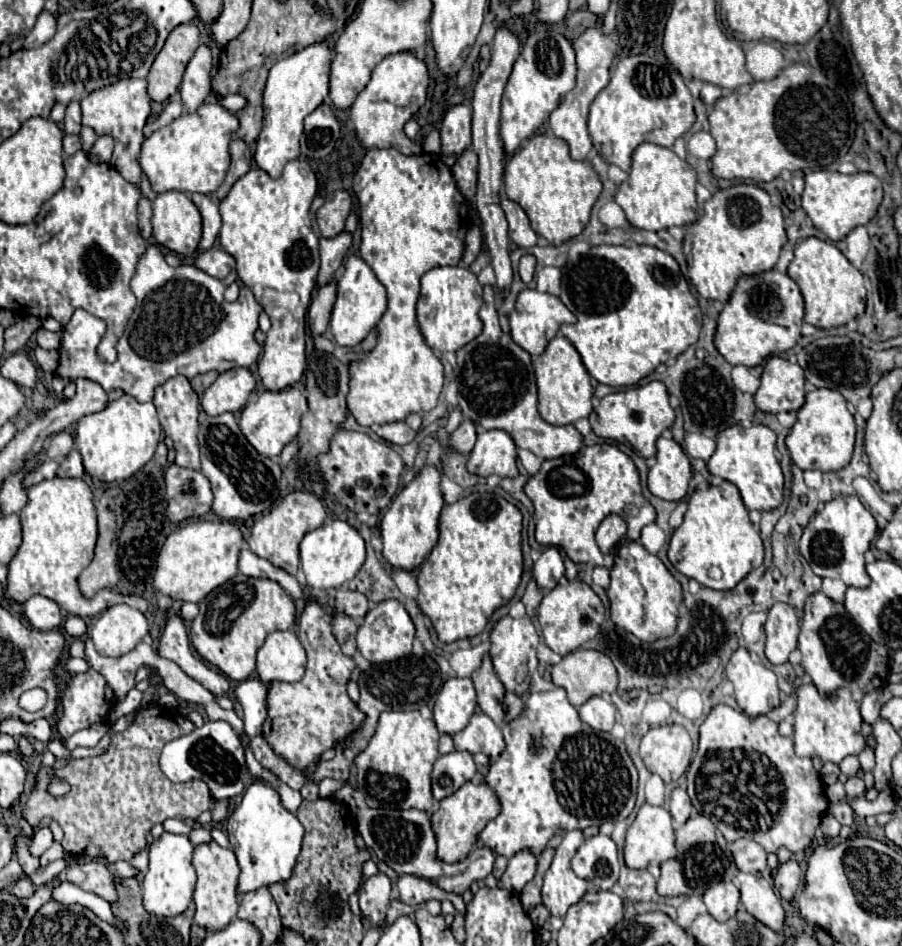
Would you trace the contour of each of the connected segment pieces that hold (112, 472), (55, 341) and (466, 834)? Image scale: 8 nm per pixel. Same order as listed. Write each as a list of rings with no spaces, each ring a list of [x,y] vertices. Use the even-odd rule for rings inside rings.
[[[127,394],[109,402],[101,412],[83,416],[75,434],[75,446],[83,456],[85,470],[103,482],[131,478],[153,458],[159,440],[161,426],[155,406],[151,402],[139,404],[133,396]]]
[[[39,328],[39,330],[35,332],[35,338],[37,338],[37,344],[39,344],[41,348],[45,348],[45,350],[49,350],[49,348],[59,348],[59,342],[61,342],[61,334],[49,332],[49,330],[45,330],[45,328]]]
[[[467,782],[455,794],[443,798],[439,802],[439,810],[431,814],[431,826],[437,840],[437,860],[449,862],[449,864],[463,860],[473,848],[473,842],[477,842],[479,832],[497,814],[499,814],[499,802],[495,800],[495,794],[491,792],[491,788],[487,788],[487,784],[475,786]]]

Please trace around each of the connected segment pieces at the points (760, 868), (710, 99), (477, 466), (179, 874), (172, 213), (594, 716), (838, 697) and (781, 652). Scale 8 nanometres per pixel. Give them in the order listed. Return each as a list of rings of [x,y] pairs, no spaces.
[[[735,840],[731,842],[731,852],[735,858],[735,864],[741,872],[765,872],[767,870],[767,852],[755,844],[755,840]]]
[[[703,84],[701,88],[701,100],[711,108],[715,104],[715,100],[721,96],[721,88],[715,84]]]
[[[487,430],[477,436],[475,448],[467,460],[467,472],[475,476],[497,474],[501,478],[517,476],[517,448],[513,438],[503,430]]]
[[[165,832],[157,842],[149,846],[149,870],[141,882],[143,906],[149,914],[159,918],[173,918],[189,908],[197,880],[195,870],[191,866],[191,854],[193,854],[193,846],[189,838],[181,834]]]
[[[163,192],[153,200],[153,238],[181,256],[193,256],[201,240],[201,216],[183,192]]]
[[[593,696],[589,698],[581,708],[579,708],[579,716],[585,724],[589,724],[595,730],[603,730],[603,732],[611,732],[613,724],[615,724],[615,716],[617,716],[617,708],[613,702],[605,700],[603,696]]]
[[[801,684],[797,688],[797,708],[793,716],[793,742],[797,756],[819,756],[821,760],[839,764],[845,756],[859,754],[865,748],[865,740],[859,734],[859,704],[851,698],[851,692],[847,692],[847,688],[839,688],[833,696],[823,698],[813,684]]]
[[[777,602],[767,610],[765,622],[765,656],[771,664],[787,662],[787,656],[797,646],[799,620],[789,604]]]

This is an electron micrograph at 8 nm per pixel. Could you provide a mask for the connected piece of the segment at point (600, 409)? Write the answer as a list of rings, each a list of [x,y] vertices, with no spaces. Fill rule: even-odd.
[[[657,380],[645,386],[603,396],[599,400],[599,406],[593,408],[589,416],[589,422],[597,436],[615,440],[615,442],[629,442],[643,458],[655,456],[655,440],[661,436],[663,430],[671,428],[673,420],[675,420],[675,412],[669,406],[667,388],[663,382],[657,382]]]

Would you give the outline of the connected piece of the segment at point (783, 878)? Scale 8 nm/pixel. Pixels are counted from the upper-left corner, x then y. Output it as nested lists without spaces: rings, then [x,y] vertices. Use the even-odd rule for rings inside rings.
[[[787,860],[785,864],[781,864],[775,874],[773,874],[773,884],[775,888],[779,890],[781,898],[785,900],[791,900],[797,892],[797,886],[801,884],[801,878],[803,878],[803,870],[799,868],[797,860]]]

